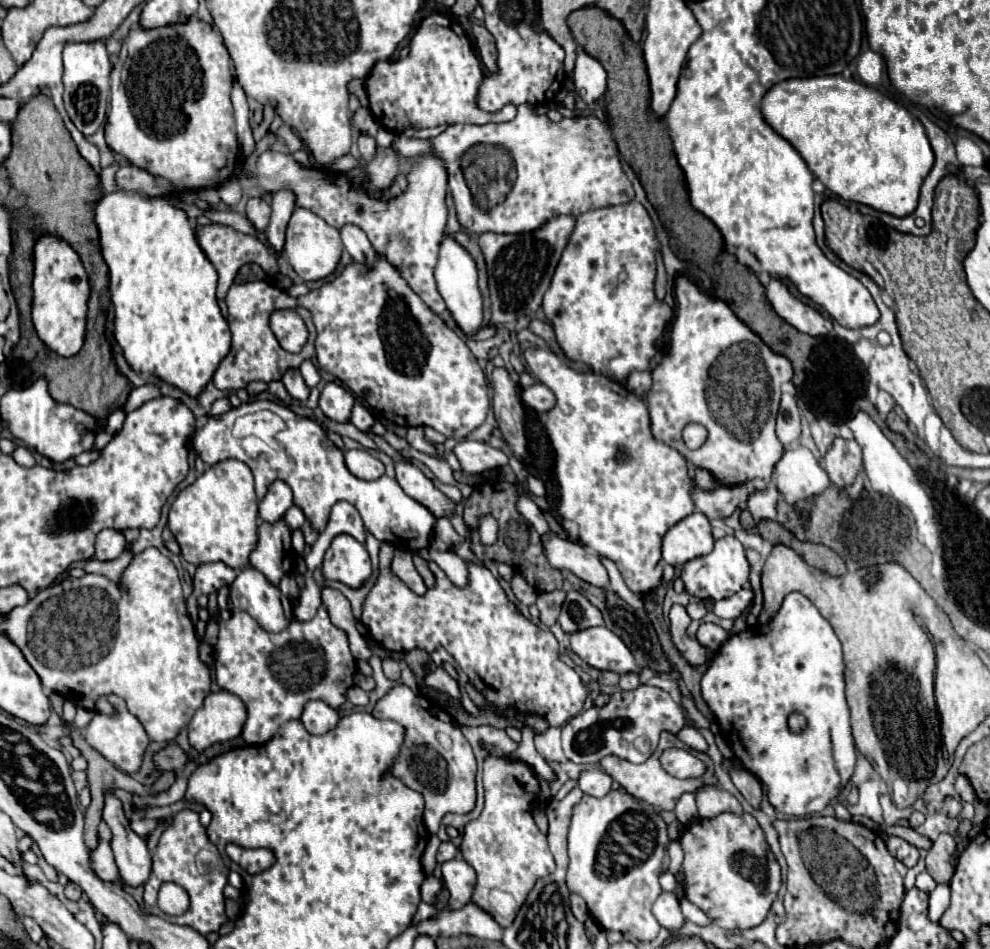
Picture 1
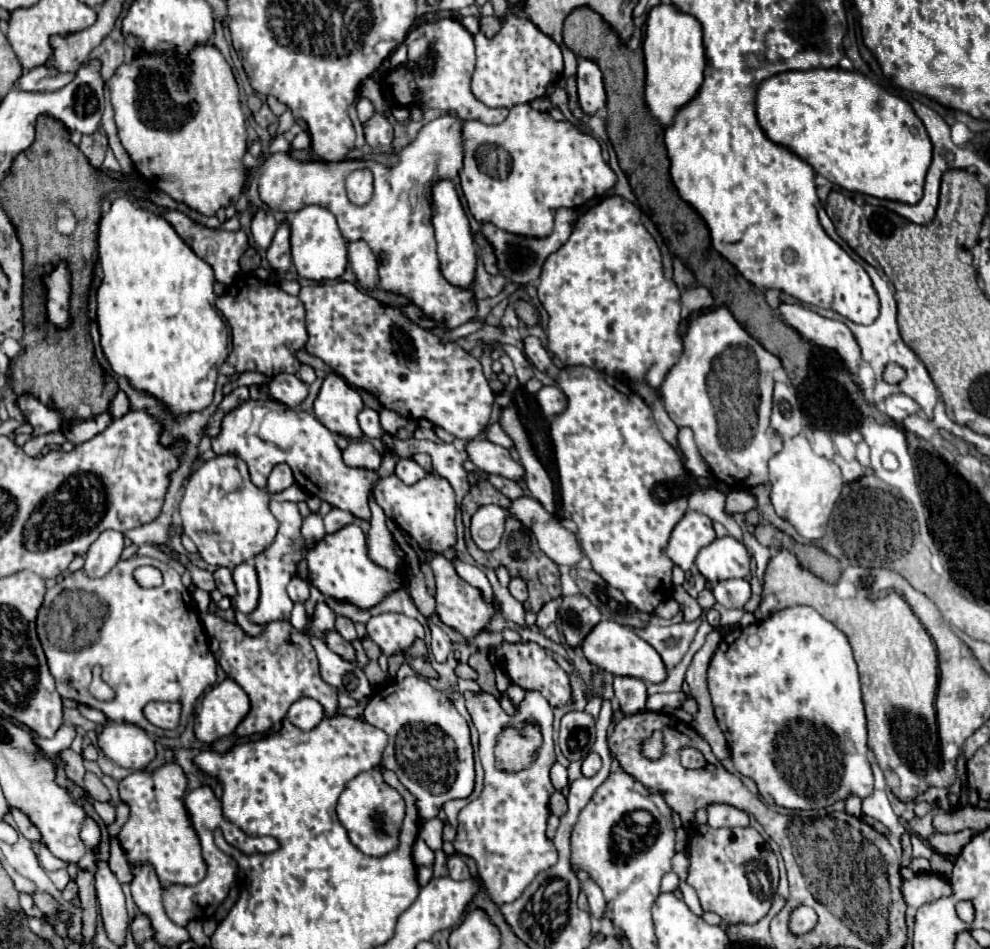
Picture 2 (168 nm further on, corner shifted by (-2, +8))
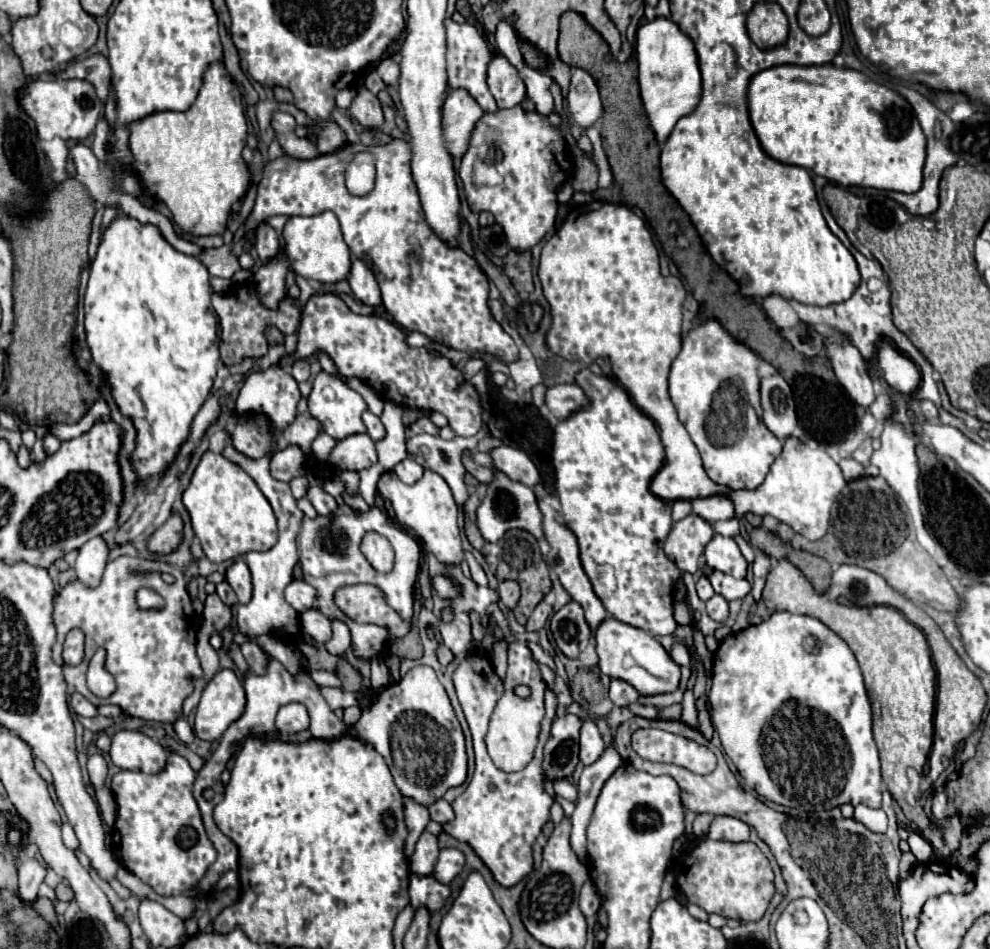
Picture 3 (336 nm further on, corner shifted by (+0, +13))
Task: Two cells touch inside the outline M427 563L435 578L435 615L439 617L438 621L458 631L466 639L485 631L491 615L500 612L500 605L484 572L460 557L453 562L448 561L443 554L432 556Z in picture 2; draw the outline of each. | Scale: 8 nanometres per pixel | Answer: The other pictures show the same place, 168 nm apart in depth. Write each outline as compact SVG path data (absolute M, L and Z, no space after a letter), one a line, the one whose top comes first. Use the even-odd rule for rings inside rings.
M443 554L432 556L427 562L435 578L435 615L439 617L438 621L458 631L464 638L475 637L485 631L491 615L500 612L499 603L488 605L484 596L476 587L470 586L456 572L456 568L451 561L448 561Z
M456 557L455 561L452 563L461 578L468 582L470 586L476 587L477 590L481 592L488 605L497 603L497 599L495 598L494 591L492 591L490 581L488 581L488 577L484 575L484 572L482 572L480 568L466 563L460 557Z

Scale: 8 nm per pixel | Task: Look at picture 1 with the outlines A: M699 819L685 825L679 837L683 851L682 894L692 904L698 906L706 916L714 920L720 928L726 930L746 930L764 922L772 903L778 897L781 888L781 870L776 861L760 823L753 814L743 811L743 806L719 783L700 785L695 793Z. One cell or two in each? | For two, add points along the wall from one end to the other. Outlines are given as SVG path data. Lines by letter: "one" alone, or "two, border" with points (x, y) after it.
A: two, border (743, 812), (738, 814), (732, 811), (721, 811), (712, 817), (699, 818)

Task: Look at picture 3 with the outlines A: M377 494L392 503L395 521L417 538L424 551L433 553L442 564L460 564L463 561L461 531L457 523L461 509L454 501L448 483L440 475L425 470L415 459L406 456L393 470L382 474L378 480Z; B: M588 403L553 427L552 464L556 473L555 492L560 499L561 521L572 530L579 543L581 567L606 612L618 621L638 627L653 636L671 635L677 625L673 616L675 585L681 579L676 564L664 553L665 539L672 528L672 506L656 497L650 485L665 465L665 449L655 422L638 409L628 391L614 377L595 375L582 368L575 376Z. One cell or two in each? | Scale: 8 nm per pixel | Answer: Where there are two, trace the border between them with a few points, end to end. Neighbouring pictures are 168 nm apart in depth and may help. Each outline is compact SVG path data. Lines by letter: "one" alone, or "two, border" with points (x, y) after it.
A: two, border (393, 469), (393, 472), (408, 484), (419, 478), (424, 469)
B: one

